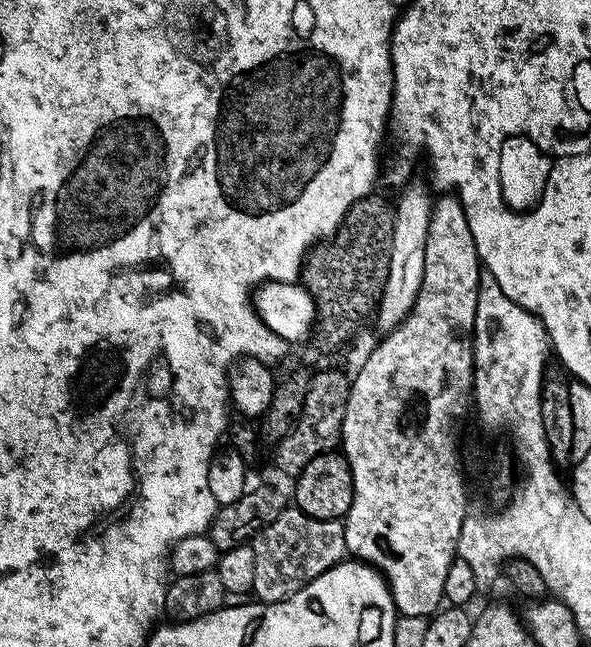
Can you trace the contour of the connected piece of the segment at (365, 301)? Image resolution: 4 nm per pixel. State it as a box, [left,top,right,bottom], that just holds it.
[302,194,396,348]

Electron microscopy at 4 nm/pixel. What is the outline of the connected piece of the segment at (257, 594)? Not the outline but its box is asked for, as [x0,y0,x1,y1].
[250,506,348,604]

